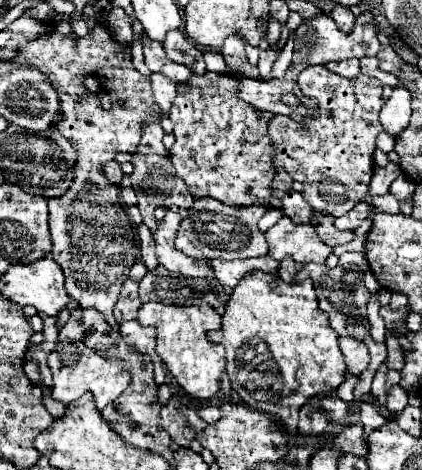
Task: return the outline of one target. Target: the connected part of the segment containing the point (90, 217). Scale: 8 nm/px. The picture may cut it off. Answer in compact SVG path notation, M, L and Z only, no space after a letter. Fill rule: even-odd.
M96 23L96 29L78 39L76 45L72 37L60 37L54 27L48 25L48 35L26 43L22 51L16 53L16 59L18 63L26 61L38 67L54 85L64 113L56 129L78 153L72 187L62 197L48 199L52 259L64 271L68 295L78 301L80 307L98 309L106 323L118 331L120 325L112 309L118 301L122 283L130 275L130 267L138 259L138 245L134 241L130 217L120 205L120 191L116 185L108 183L102 175L102 167L112 161L116 153L135 153L142 137L142 121L160 121L161 110L154 101L150 79L134 69L130 45L114 41L102 23ZM84 73L98 75L100 83L108 83L108 93L112 97L110 111L102 109L98 95L82 85Z

